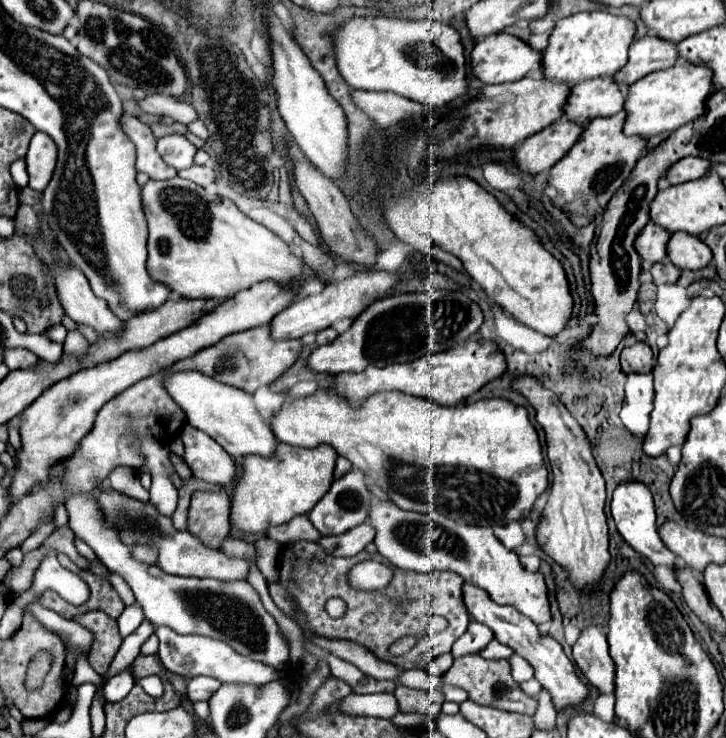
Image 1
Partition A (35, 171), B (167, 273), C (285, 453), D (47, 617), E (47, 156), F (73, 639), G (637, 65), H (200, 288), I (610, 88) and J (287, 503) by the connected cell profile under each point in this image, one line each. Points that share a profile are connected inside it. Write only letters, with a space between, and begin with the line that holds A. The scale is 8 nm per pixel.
A E
B H
C J
D F
G
I

